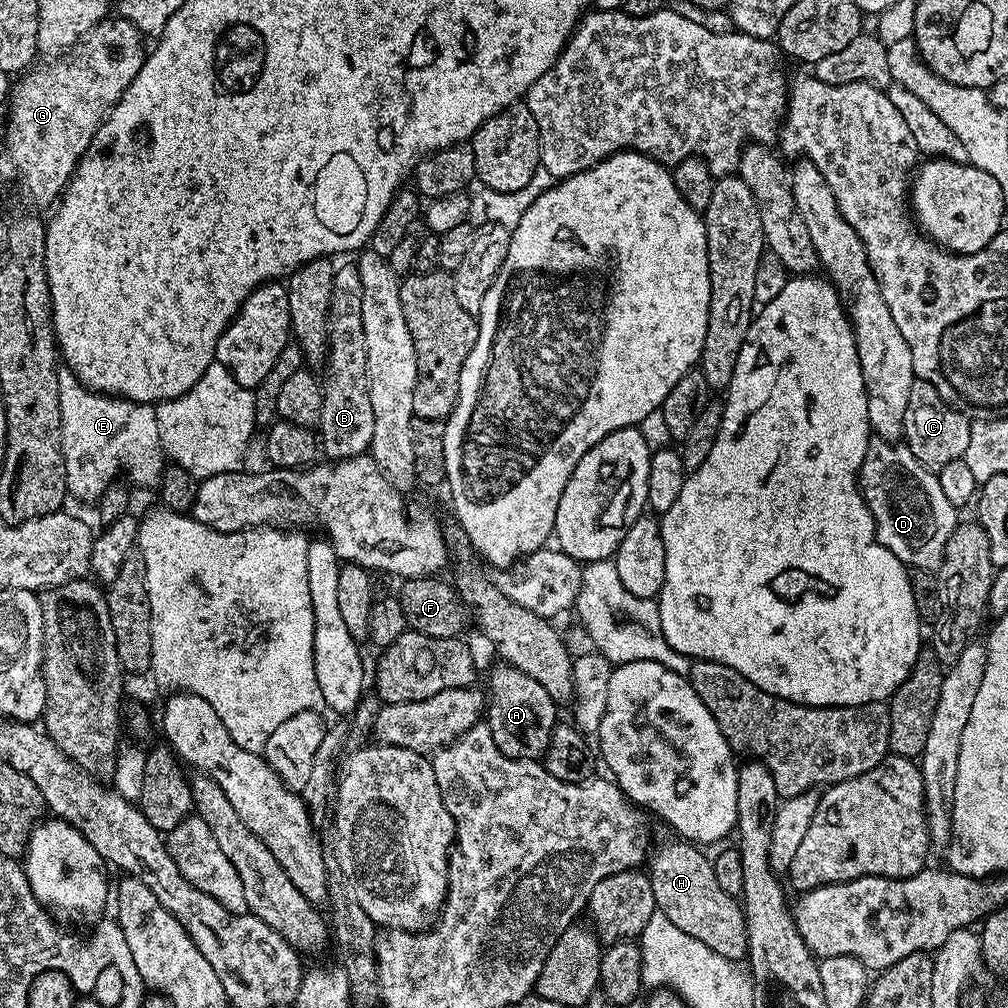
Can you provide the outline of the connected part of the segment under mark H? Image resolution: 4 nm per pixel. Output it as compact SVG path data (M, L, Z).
M676 843L680 844L664 844L650 856L650 875L657 909L666 914L666 918L670 918L670 922L674 922L678 930L710 946L714 954L722 954L728 960L743 961L748 951L748 932L744 928L743 907L738 903L737 897L726 894L726 890L718 886L711 859L707 855L704 857L692 845L695 843Z

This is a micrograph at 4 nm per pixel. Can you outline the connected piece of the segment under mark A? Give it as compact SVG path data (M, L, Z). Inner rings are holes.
M503 662L496 664L488 676L492 696L490 692L490 699L486 704L486 723L490 734L494 734L494 743L498 745L498 750L502 755L515 760L539 761L543 757L544 751L548 749L548 739L552 737L552 732L558 723L558 717L556 717L558 701L550 698L550 694L546 694L546 686L542 686L542 682L530 678L524 671L518 670L512 664Z

